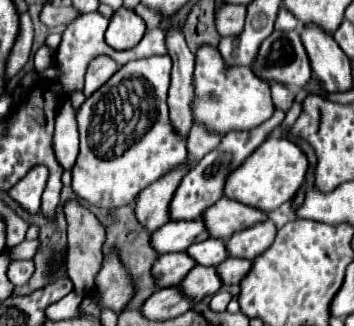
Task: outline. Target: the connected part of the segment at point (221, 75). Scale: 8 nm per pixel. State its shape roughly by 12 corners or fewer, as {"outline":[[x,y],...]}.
{"outline":[[197,54],[195,122],[225,134],[275,112],[269,84]]}

